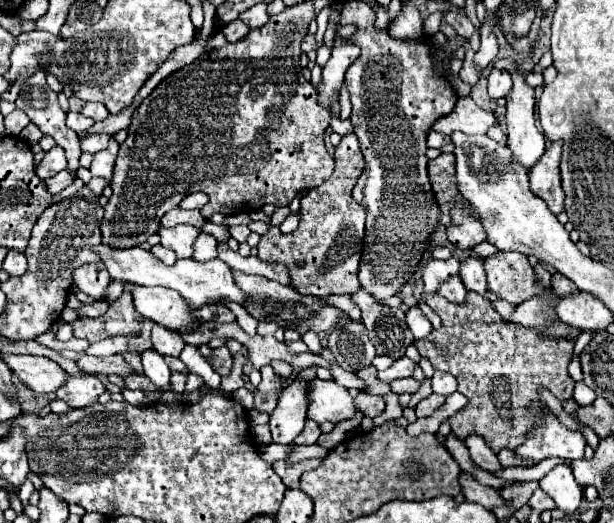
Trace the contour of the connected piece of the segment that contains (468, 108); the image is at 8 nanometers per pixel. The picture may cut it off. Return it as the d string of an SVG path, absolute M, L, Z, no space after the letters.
M467 95L467 97L459 97L455 109L449 115L435 121L431 129L445 135L451 135L453 131L477 135L477 133L487 133L487 129L493 123L497 123L495 115L491 111L483 111L481 107L477 107L475 101Z

